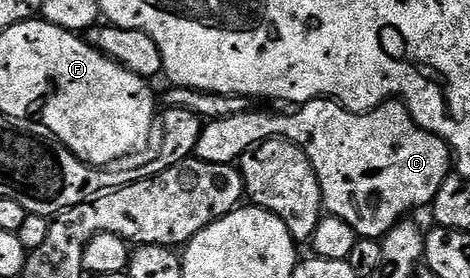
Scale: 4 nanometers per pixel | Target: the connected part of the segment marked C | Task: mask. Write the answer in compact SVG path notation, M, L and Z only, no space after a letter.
M323 98L310 100L293 109L291 116L278 112L253 112L247 110L228 118L209 121L196 142L194 156L213 164L234 164L253 144L280 136L300 146L316 170L316 178L322 187L322 203L325 211L336 218L344 218L348 226L360 238L381 241L400 220L407 219L413 208L433 205L440 186L452 175L452 153L449 144L428 130L418 127L406 105L398 98L387 98L371 112L349 112L336 100Z

